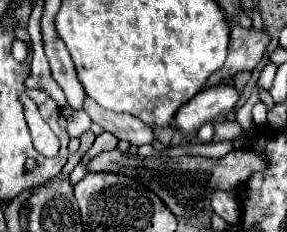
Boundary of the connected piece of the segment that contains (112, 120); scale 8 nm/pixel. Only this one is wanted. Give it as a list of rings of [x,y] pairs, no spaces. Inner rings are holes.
[[[86,95],[86,101],[84,101],[84,111],[90,115],[90,119],[94,123],[102,125],[106,131],[114,133],[116,137],[120,137],[124,141],[130,141],[136,147],[152,143],[156,139],[154,133],[152,133],[152,127],[142,123],[138,117],[134,117],[130,113],[106,111],[88,95]]]

